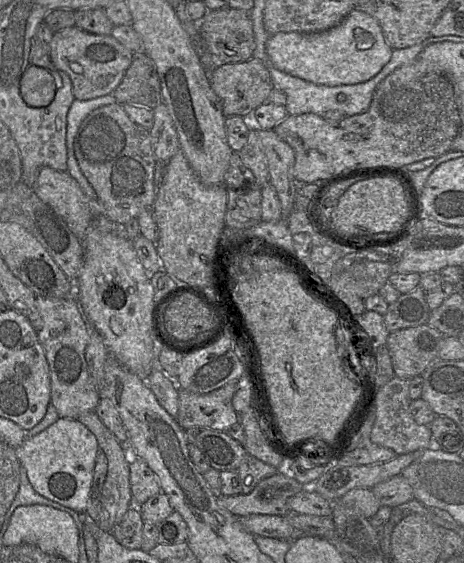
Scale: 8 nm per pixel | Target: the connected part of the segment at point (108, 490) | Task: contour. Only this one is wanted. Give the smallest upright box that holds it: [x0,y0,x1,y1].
[77,411,134,532]

